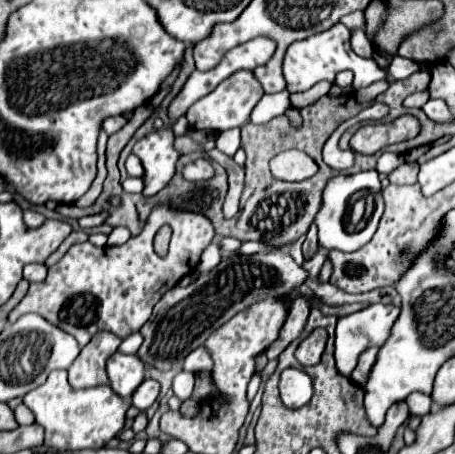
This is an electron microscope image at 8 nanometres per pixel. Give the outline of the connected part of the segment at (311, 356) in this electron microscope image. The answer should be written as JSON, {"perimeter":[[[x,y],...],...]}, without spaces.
{"perimeter":[[[317,328],[304,339],[295,351],[295,357],[301,365],[315,365],[325,350],[328,333],[326,329]]]}

